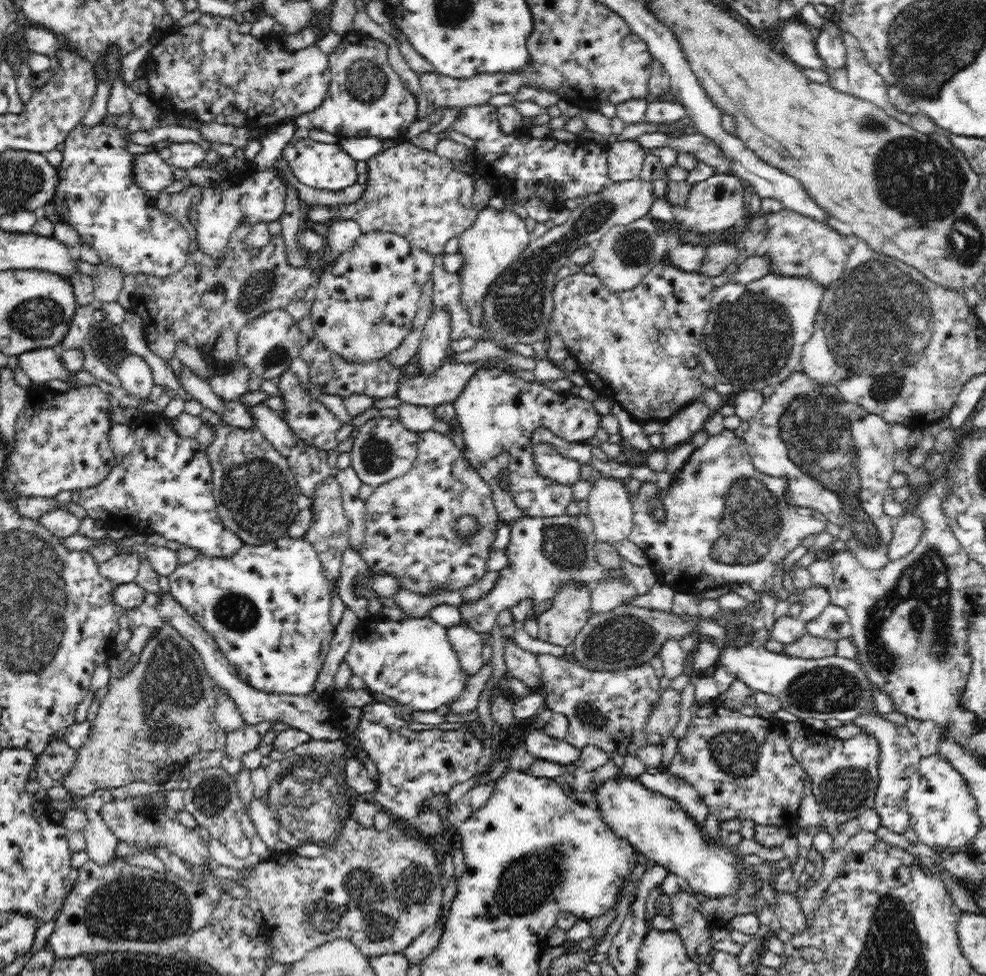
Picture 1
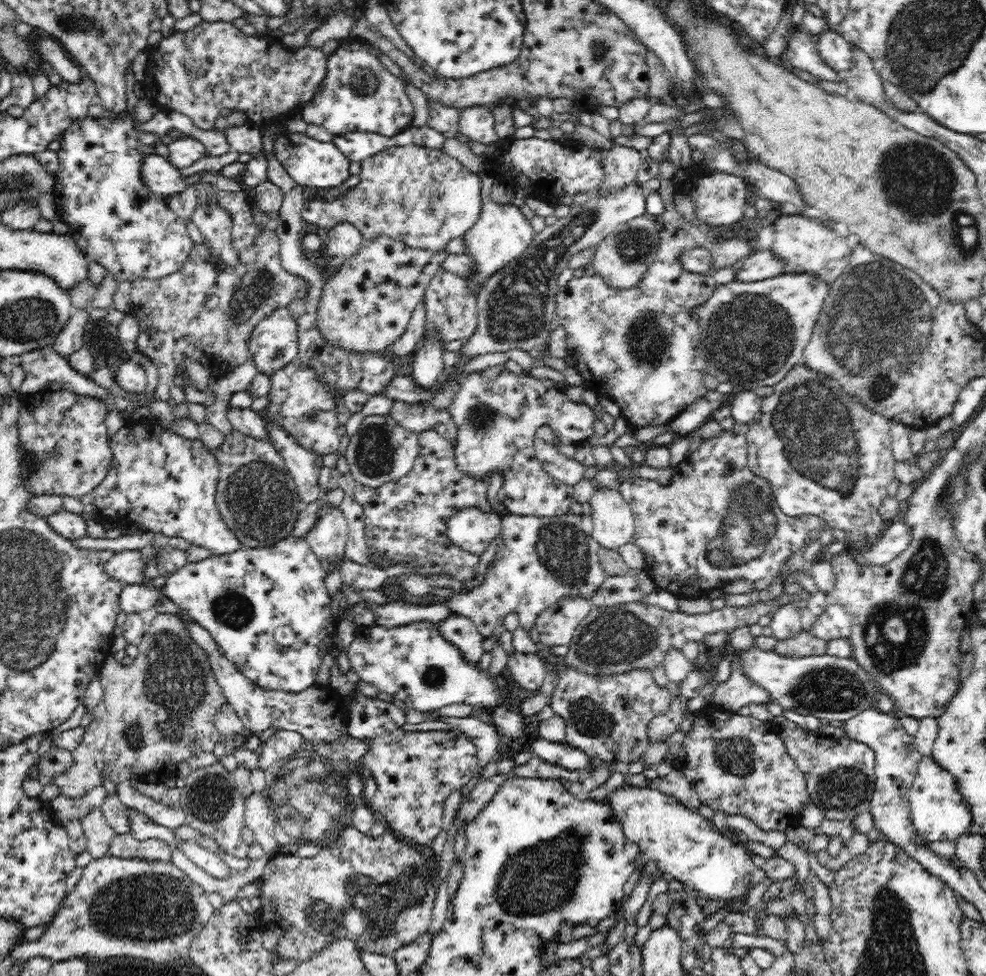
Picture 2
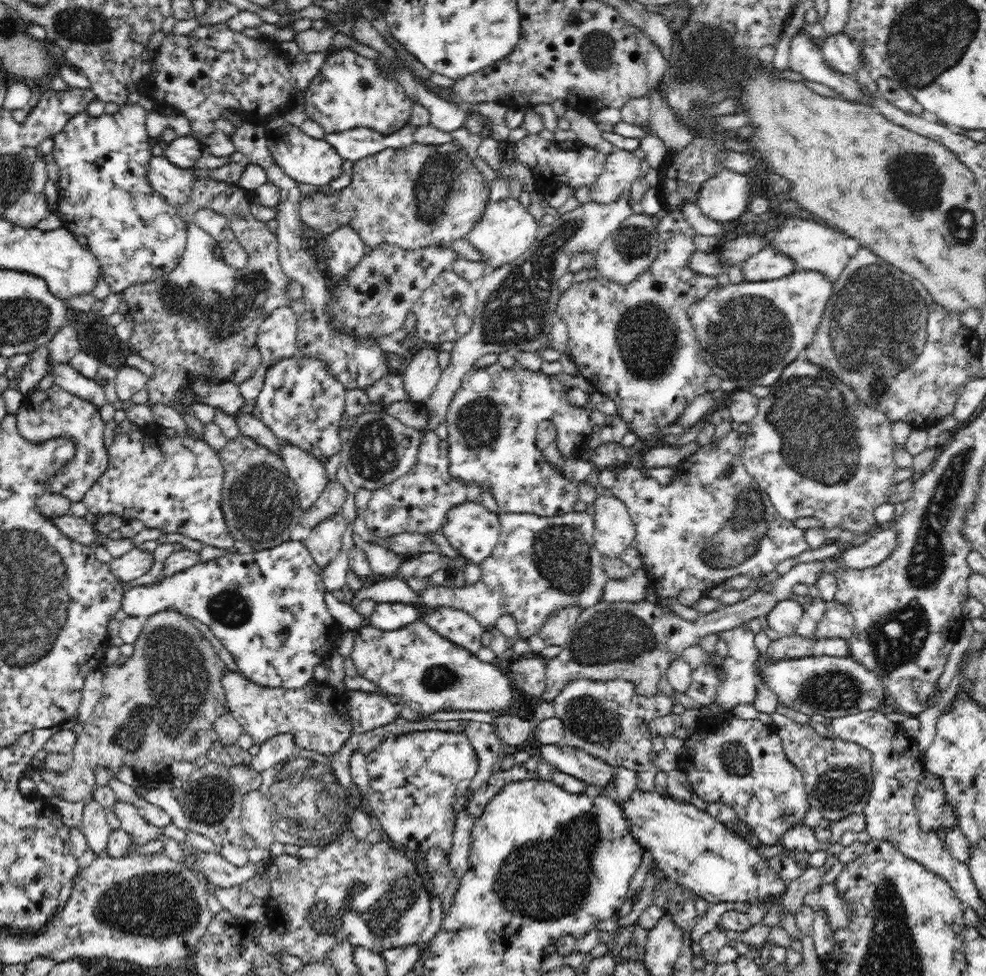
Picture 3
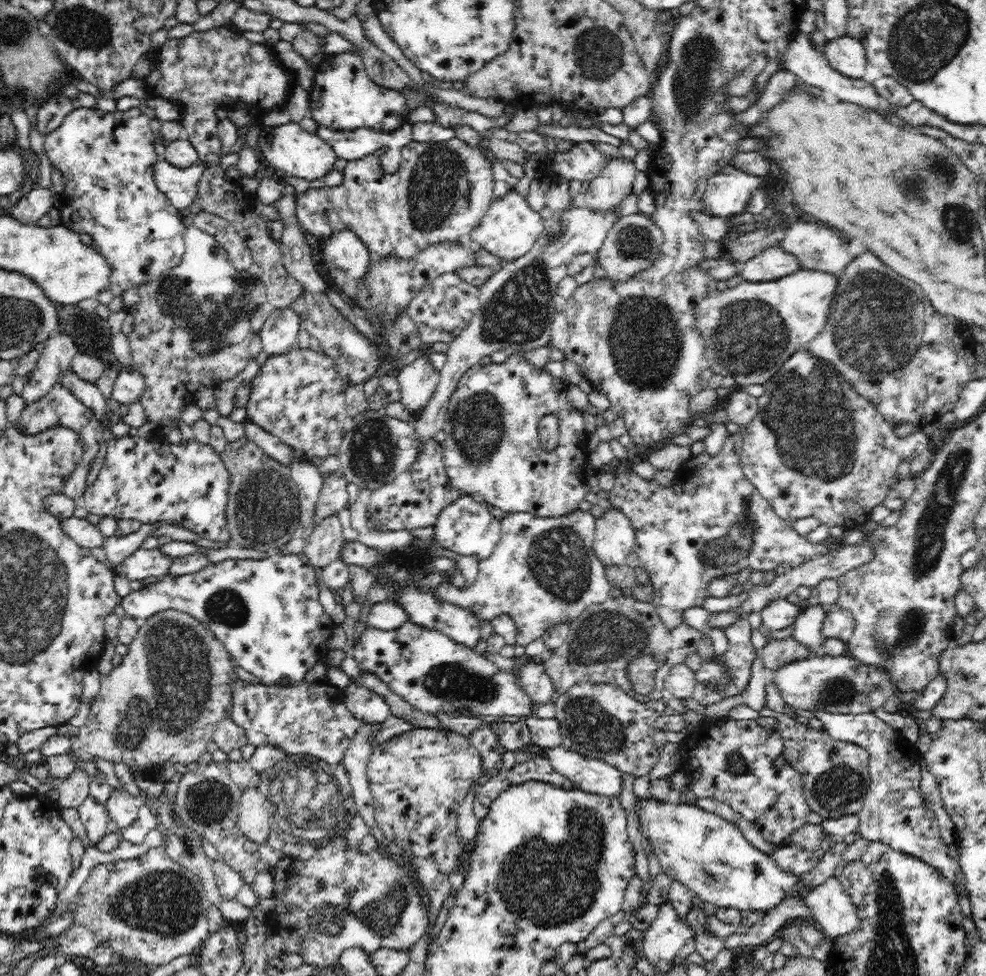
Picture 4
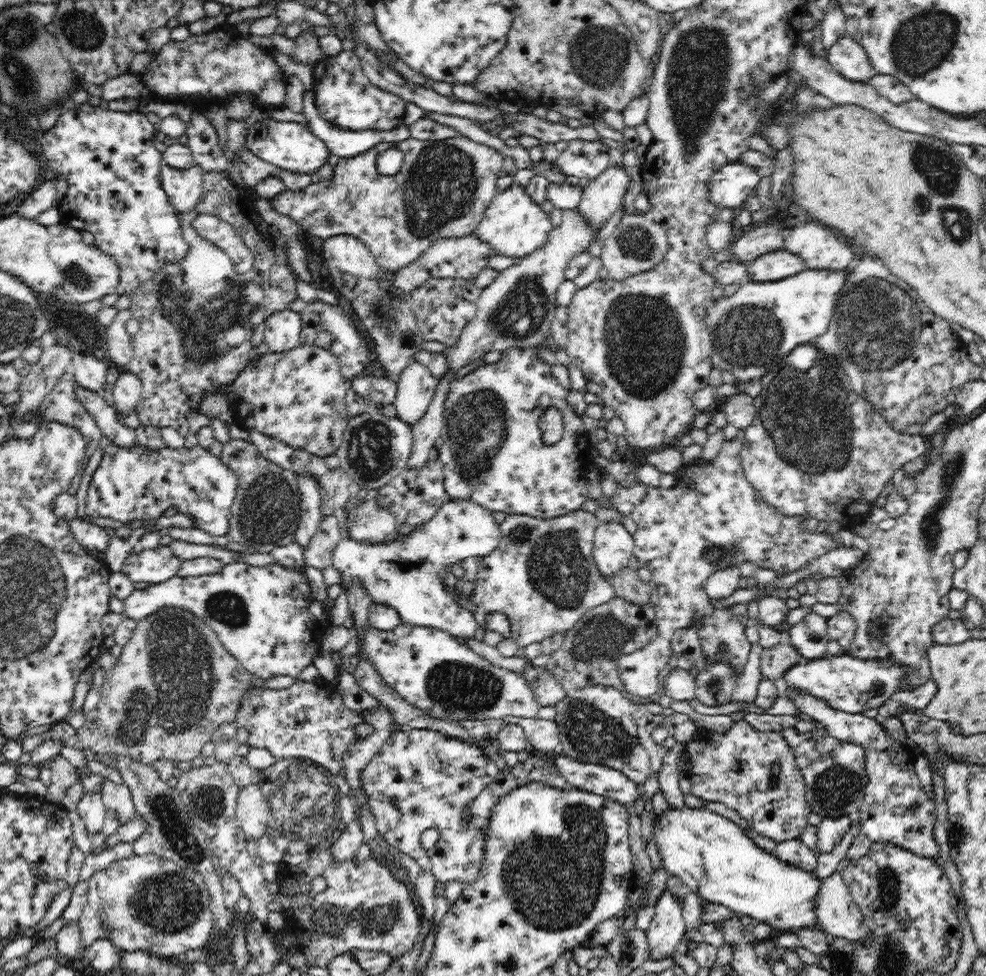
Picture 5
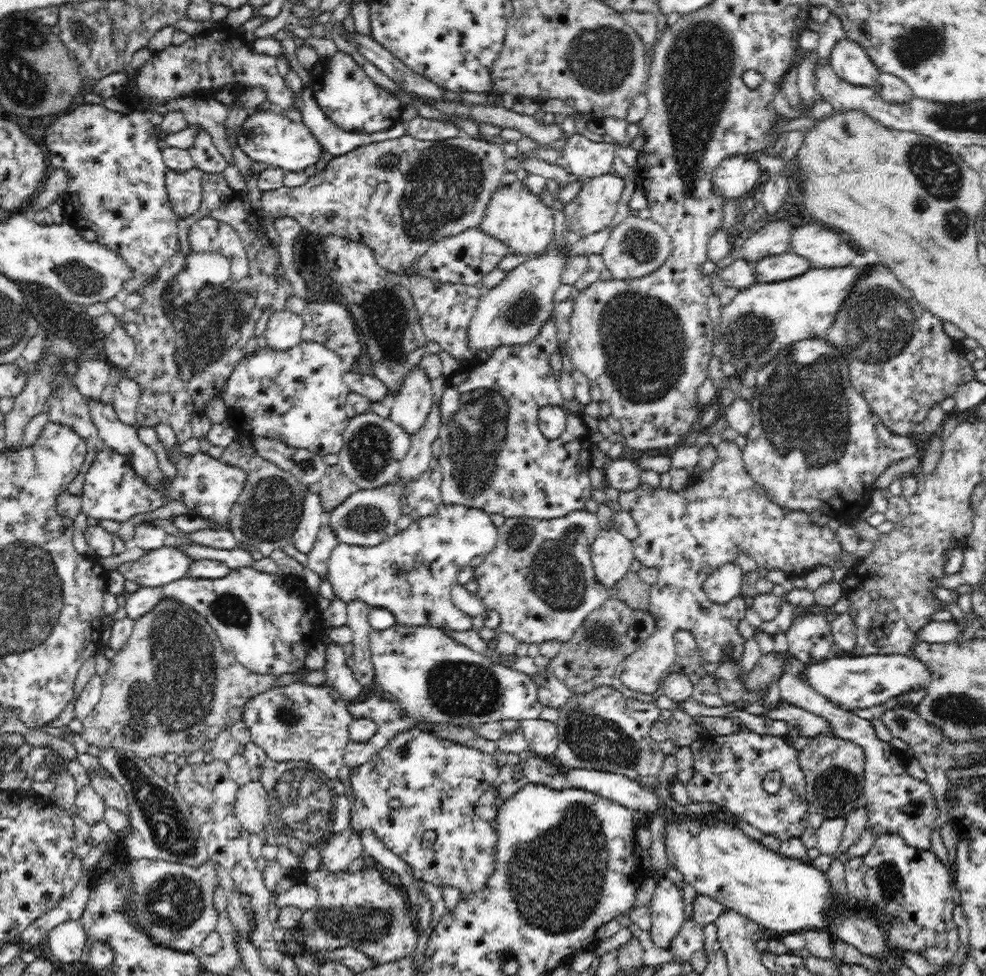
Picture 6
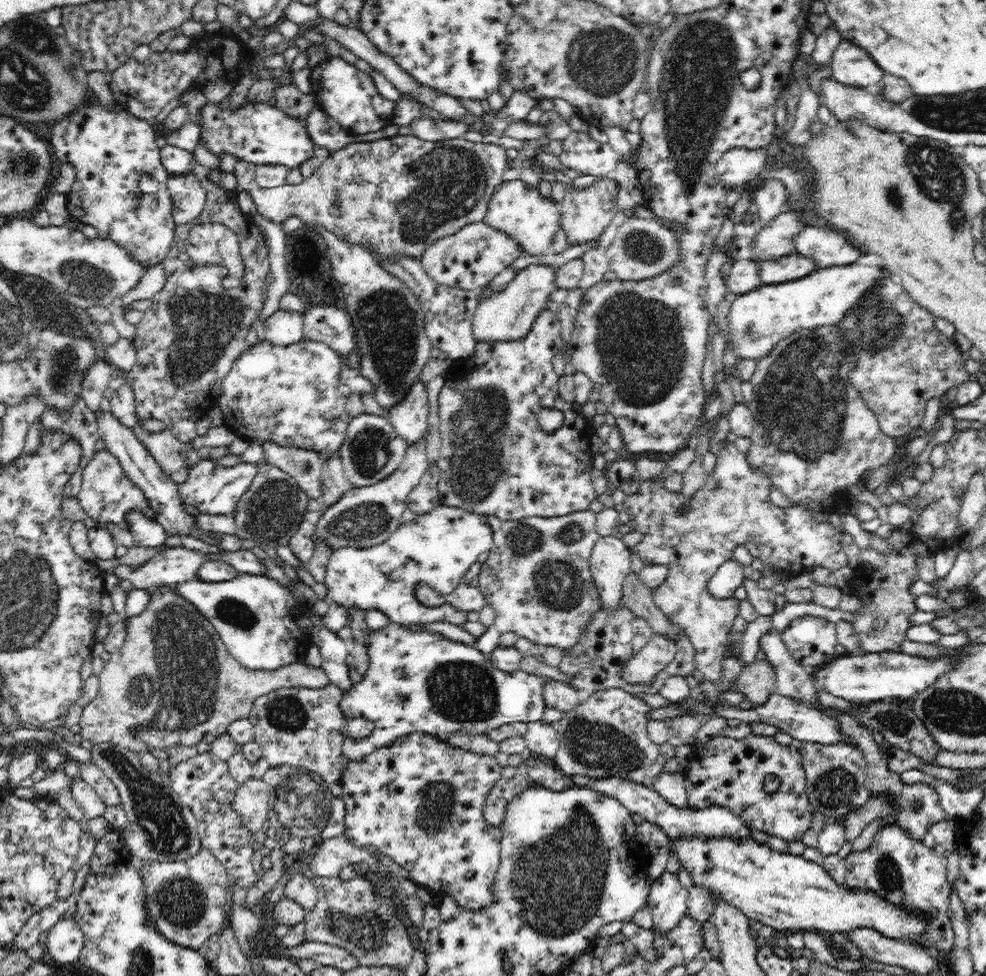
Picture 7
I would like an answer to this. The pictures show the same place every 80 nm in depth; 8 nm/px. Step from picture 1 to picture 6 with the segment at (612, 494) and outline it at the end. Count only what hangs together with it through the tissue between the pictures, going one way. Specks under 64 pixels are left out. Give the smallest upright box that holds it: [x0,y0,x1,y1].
[591,527,635,598]

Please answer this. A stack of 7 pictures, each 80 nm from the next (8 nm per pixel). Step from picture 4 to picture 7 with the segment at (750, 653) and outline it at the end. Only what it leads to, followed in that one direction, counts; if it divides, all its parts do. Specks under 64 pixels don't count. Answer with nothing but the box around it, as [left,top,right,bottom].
[621,443,846,684]

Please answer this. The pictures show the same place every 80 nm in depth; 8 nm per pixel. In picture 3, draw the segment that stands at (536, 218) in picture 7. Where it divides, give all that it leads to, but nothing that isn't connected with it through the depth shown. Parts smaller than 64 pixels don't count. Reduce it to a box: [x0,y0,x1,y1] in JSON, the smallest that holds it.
[466,196,539,269]

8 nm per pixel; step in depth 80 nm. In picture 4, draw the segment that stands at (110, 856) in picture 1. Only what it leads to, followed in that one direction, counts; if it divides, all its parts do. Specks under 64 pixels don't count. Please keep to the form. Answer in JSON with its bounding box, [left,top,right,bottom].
[78,795,111,843]

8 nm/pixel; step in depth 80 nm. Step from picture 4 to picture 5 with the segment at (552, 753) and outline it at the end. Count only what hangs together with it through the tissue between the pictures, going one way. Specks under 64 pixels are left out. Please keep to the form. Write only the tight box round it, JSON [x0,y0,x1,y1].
[554,751,643,805]

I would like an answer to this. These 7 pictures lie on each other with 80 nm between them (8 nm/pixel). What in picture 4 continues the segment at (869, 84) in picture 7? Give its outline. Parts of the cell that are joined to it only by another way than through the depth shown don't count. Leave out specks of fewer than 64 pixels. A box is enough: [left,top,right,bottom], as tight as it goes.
[822,35,867,79]

